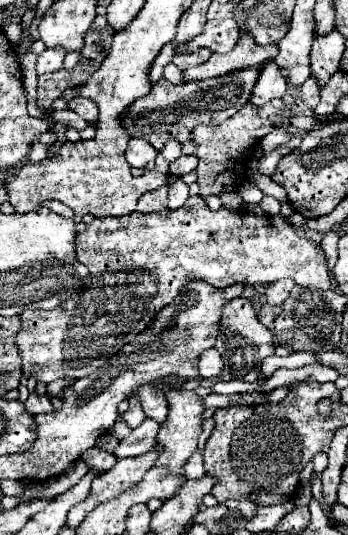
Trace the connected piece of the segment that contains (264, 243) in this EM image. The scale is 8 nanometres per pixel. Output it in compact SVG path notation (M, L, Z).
M200 195L188 197L188 201L178 209L164 209L160 213L134 211L122 217L94 219L80 235L76 235L74 255L78 263L86 265L90 271L80 297L72 297L52 311L38 309L24 311L20 315L22 327L16 335L16 347L24 361L24 375L34 375L44 383L52 383L60 377L78 379L94 373L126 343L142 333L156 317L156 311L170 305L182 291L182 287L190 281L206 281L214 287L228 287L234 283L274 283L278 279L290 277L302 287L318 287L324 291L332 287L328 257L322 251L320 243L306 239L288 223L288 219L280 215L268 219L252 215L248 211L242 211L240 215L238 211L230 211L226 207L210 211Z

